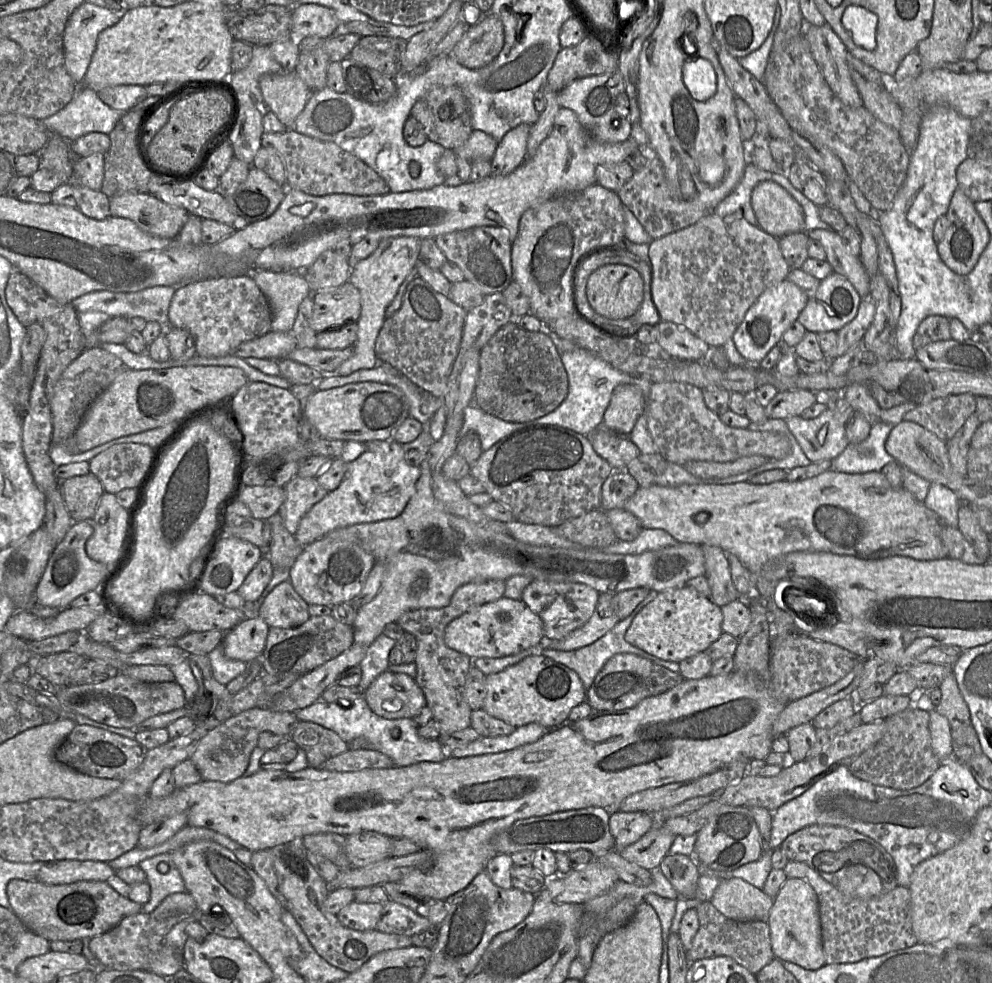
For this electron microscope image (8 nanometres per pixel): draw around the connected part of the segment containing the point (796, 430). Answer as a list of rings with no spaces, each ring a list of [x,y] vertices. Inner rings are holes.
[[[832,404],[814,419],[791,416],[785,421],[812,463],[833,460],[850,445],[846,427],[836,419]]]

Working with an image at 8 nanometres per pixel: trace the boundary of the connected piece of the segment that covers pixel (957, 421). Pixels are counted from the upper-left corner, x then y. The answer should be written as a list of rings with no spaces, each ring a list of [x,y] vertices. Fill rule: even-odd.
[[[960,393],[936,398],[908,411],[903,421],[916,423],[947,442],[976,412],[975,397],[971,393]]]

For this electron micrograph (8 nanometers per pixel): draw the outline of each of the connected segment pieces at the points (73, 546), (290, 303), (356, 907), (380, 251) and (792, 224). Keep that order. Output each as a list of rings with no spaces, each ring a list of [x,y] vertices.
[[[87,521],[74,522],[64,539],[55,547],[46,568],[36,586],[35,600],[39,604],[59,610],[70,607],[70,603],[82,594],[98,589],[107,566],[91,559],[86,543],[94,534],[93,526]]]
[[[255,270],[251,275],[271,307],[271,330],[292,332],[301,302],[311,293],[304,272]]]
[[[355,900],[338,913],[339,921],[347,928],[365,931],[376,929],[382,915],[383,904],[359,903]]]
[[[412,236],[382,239],[370,256],[352,267],[349,281],[361,294],[361,314],[357,321],[358,336],[353,345],[353,355],[344,361],[333,374],[347,376],[360,369],[378,366],[379,360],[375,353],[375,342],[386,319],[385,311],[393,301],[400,285],[415,268],[419,259],[420,243],[421,239]]]
[[[776,182],[759,183],[752,191],[751,205],[759,227],[777,239],[805,232],[803,208]]]

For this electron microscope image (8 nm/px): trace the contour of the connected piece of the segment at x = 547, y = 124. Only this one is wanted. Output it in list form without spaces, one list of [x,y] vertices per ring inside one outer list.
[[[546,84],[541,89],[546,99],[546,107],[539,113],[539,118],[532,125],[527,143],[527,159],[535,155],[540,144],[549,136],[553,129],[555,117],[560,110],[559,93],[553,91]]]

